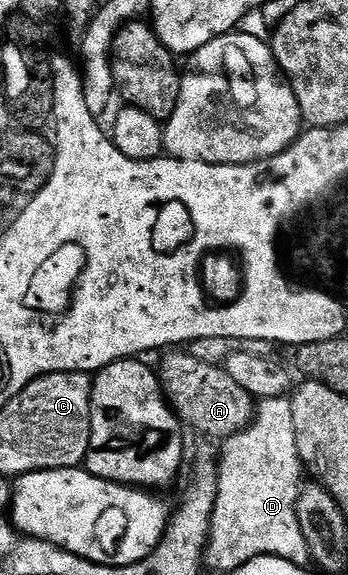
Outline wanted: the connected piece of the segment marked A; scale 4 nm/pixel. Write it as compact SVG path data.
M170 350L165 353L160 367L160 379L162 382L162 394L166 398L167 404L174 409L175 416L182 421L187 429L195 428L198 432L203 432L206 436L219 436L225 438L235 436L245 428L250 427L254 420L256 411L256 400L244 390L244 386L239 386L228 374L225 367L209 364L200 358L196 358L189 350Z

